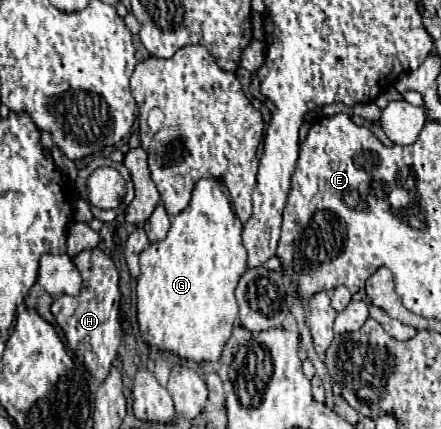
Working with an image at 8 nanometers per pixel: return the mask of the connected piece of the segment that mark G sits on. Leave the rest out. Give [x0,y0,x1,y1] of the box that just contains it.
[137,180,247,364]

